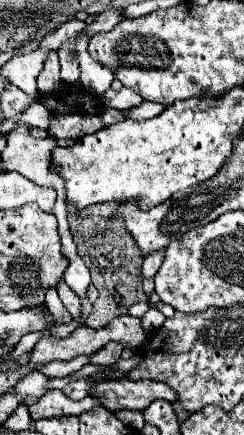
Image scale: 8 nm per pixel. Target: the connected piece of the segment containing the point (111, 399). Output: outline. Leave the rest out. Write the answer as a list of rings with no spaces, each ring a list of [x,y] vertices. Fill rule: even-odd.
[[[129,378],[119,380],[101,380],[95,386],[91,386],[89,396],[99,398],[101,406],[105,406],[111,412],[129,408],[129,410],[145,410],[155,400],[167,400],[175,402],[175,392],[153,380],[139,380],[131,382]]]

